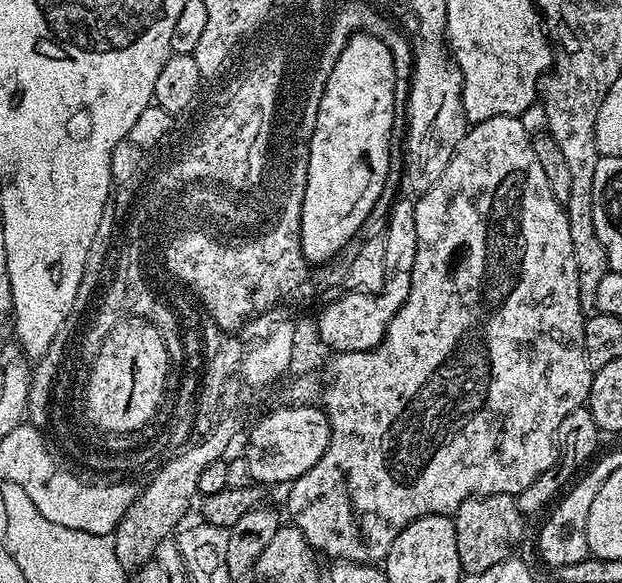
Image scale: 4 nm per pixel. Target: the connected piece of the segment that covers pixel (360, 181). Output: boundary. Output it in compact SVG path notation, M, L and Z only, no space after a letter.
M354 32L339 55L322 95L317 122L311 127L313 134L307 137L309 166L302 205L301 243L302 255L309 263L333 261L356 238L389 181L389 140L393 137L393 117L397 113L397 96L393 94L397 82L395 63L387 43L372 32L361 32Z

